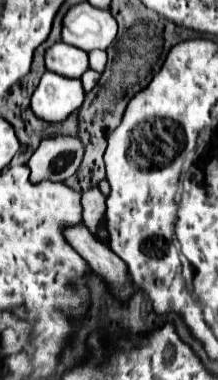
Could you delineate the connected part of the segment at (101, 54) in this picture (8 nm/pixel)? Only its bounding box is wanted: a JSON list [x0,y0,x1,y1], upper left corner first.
[89,51,107,73]

